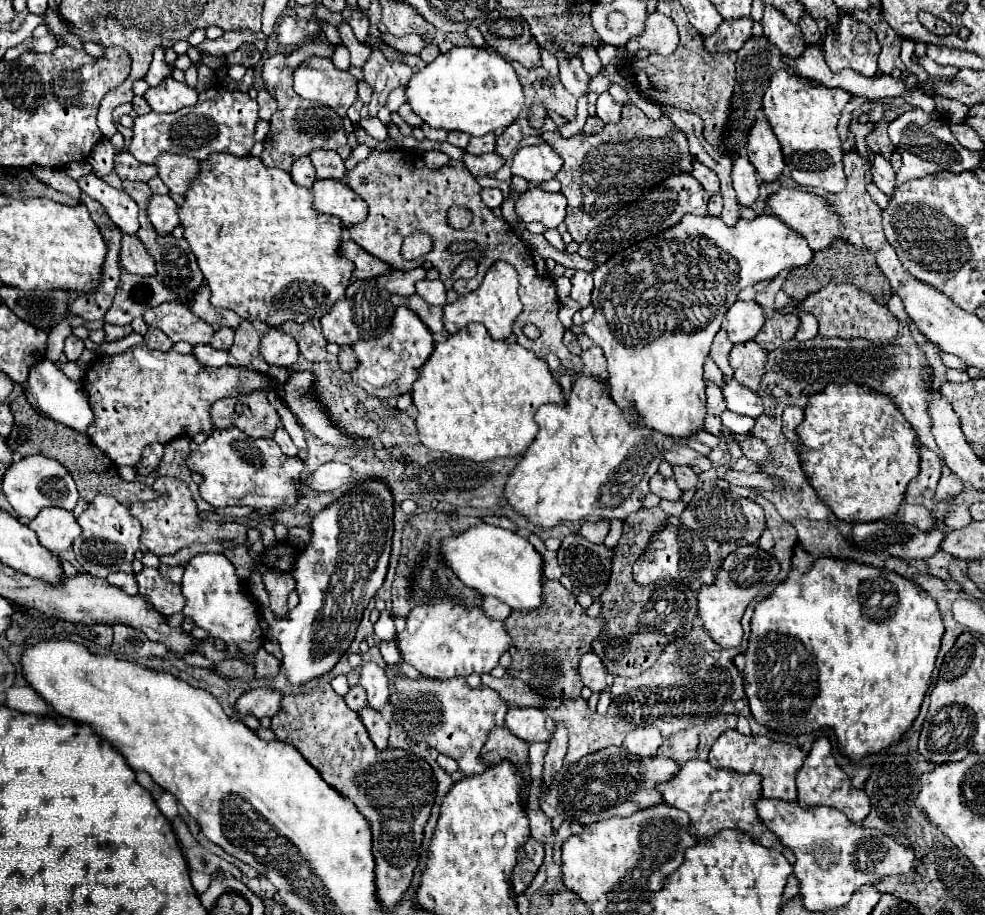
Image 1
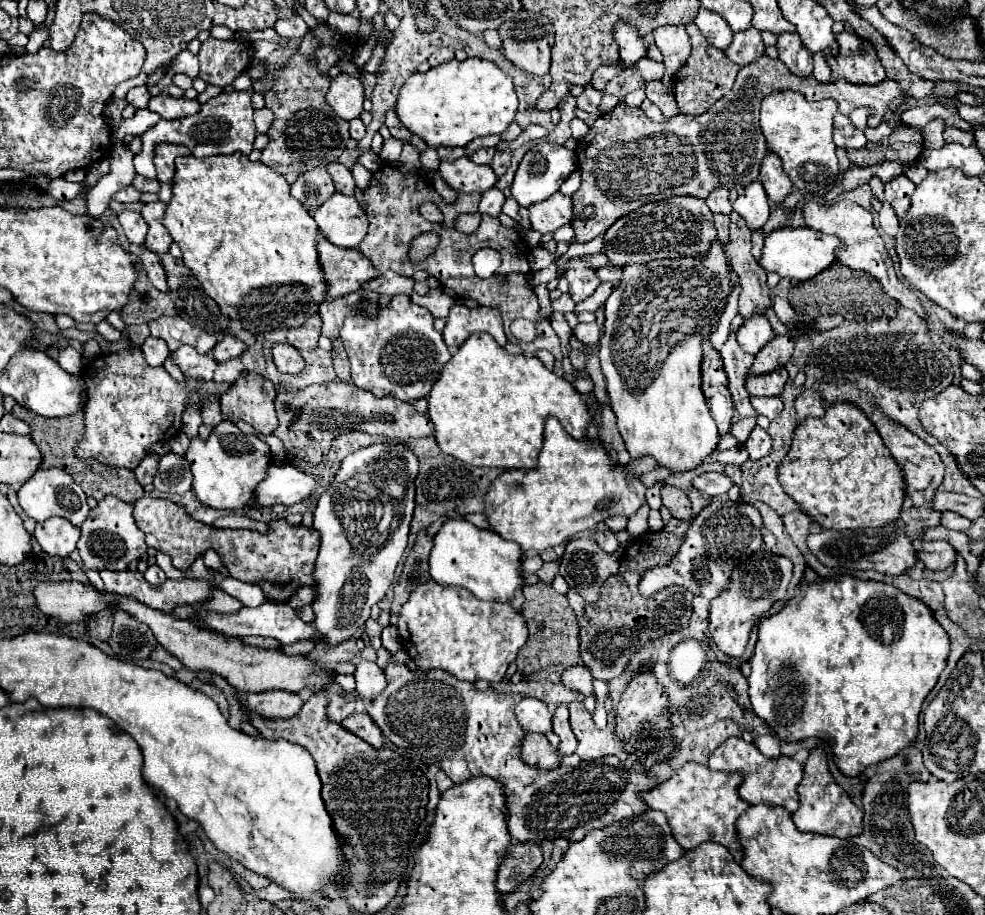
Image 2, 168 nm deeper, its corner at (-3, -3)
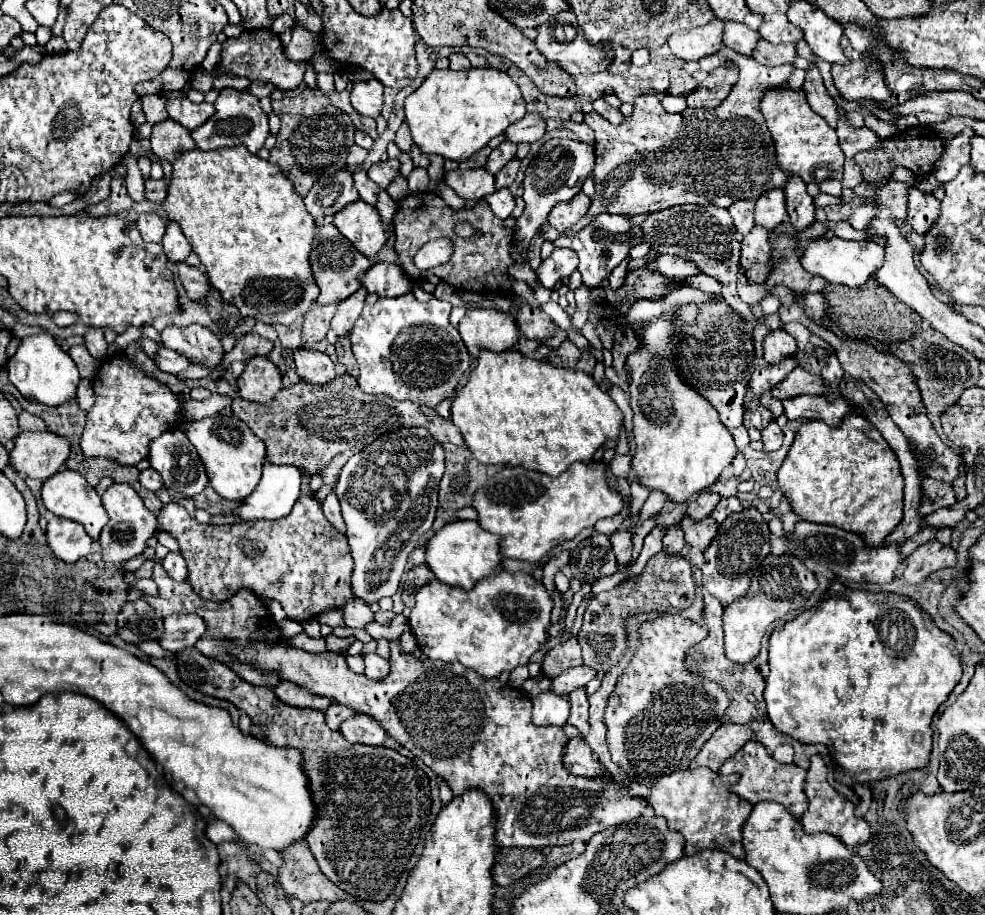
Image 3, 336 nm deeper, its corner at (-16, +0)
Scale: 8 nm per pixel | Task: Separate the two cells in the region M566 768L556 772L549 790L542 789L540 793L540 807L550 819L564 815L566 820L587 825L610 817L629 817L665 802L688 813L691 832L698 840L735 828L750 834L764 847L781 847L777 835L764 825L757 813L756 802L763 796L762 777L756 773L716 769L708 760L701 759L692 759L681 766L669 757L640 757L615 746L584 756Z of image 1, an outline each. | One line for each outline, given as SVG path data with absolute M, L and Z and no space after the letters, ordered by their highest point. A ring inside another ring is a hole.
M610 746L584 756L573 765L567 766L567 770L559 770L555 774L555 782L549 786L549 790L541 790L540 807L550 819L557 815L564 815L565 819L579 821L583 825L603 821L610 817L629 817L632 813L648 807L654 807L663 802L660 790L657 788L659 783L670 781L680 771L680 766L674 759L664 756L640 757L628 753L623 748Z
M692 759L673 779L659 783L663 802L684 810L691 817L691 832L699 839L716 835L724 829L740 829L750 834L754 841L768 848L780 848L781 842L776 834L761 821L756 802L762 798L762 777L756 773L741 774L731 769L716 769L708 760Z

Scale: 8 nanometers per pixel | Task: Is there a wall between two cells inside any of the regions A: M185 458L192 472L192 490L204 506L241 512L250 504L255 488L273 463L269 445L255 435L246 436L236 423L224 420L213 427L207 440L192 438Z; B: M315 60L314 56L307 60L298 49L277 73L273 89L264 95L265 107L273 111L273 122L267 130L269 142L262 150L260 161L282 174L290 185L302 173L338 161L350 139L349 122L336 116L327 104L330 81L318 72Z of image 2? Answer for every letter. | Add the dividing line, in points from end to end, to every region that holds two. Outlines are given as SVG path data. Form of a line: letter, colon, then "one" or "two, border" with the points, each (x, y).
A: one
B: one

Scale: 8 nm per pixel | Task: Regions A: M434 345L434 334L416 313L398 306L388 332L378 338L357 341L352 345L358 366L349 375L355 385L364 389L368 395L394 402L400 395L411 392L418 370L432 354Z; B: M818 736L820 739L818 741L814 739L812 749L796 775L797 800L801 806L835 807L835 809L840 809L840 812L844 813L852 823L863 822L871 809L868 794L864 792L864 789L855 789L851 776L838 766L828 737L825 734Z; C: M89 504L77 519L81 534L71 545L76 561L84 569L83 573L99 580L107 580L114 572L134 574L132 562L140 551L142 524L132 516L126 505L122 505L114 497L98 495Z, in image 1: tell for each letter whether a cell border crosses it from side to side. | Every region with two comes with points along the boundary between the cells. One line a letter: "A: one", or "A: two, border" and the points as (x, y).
A: one
B: one
C: one

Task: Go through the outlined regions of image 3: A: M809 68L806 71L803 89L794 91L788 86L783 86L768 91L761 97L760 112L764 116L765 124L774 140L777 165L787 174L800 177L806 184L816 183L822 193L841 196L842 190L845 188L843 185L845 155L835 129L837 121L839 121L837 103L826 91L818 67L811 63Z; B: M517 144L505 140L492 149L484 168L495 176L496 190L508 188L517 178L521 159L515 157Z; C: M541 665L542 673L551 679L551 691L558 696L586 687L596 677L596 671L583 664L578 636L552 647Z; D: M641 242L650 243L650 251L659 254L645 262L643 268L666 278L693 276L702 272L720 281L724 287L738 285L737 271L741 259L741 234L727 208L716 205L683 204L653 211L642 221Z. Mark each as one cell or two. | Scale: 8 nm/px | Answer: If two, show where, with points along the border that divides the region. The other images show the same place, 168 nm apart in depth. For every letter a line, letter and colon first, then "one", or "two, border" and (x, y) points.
A: two, border (803, 89), (807, 103), (834, 128)
B: two, border (514, 157), (504, 166), (494, 175)
C: two, border (582, 664), (562, 670), (551, 680)
D: two, border (659, 256), (666, 254), (683, 256), (699, 271)

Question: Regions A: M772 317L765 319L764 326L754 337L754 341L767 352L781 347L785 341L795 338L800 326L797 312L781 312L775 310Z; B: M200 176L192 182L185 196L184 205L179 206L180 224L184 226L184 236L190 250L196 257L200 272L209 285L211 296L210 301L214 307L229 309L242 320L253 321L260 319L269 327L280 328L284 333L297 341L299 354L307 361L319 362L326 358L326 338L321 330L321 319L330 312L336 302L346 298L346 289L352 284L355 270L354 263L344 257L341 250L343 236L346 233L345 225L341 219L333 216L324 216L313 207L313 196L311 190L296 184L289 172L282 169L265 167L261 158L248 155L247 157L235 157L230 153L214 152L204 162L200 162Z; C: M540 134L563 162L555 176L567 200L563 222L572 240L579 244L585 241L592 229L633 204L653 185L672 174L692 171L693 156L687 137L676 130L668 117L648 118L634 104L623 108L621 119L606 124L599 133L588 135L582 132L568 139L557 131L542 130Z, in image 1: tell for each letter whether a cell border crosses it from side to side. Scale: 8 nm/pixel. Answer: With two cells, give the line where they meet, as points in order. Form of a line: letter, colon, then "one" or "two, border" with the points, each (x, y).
A: one
B: two, border (320, 320), (315, 317), (301, 323), (286, 320), (280, 327)
C: one

